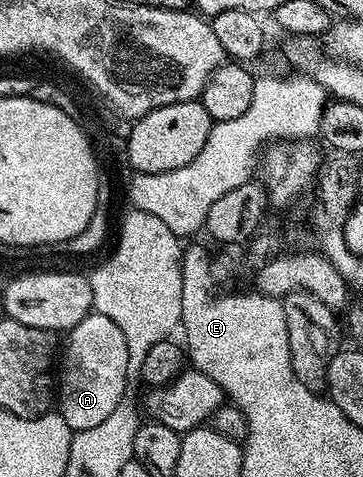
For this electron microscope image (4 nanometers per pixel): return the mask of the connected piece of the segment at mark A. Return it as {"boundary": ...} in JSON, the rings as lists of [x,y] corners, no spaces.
{"boundary":[[[91,311],[84,319],[80,319],[80,323],[76,323],[74,328],[65,334],[65,337],[66,350],[64,350],[63,353],[61,350],[60,372],[56,377],[56,411],[63,417],[68,427],[73,431],[81,431],[88,427],[97,427],[99,423],[104,423],[104,419],[108,419],[108,415],[112,415],[112,411],[116,411],[117,404],[119,403],[121,396],[124,394],[125,375],[127,374],[128,362],[128,344],[125,342],[123,332],[120,331],[120,328],[116,327],[116,324],[112,323],[107,315],[95,311]]]}

